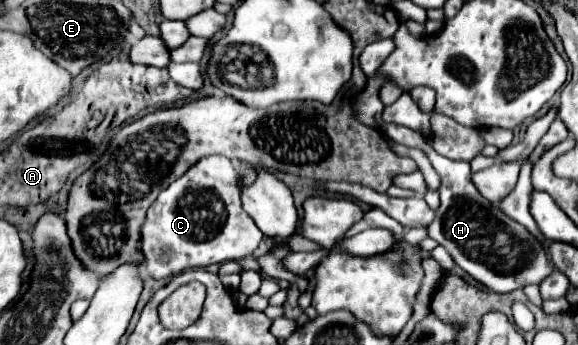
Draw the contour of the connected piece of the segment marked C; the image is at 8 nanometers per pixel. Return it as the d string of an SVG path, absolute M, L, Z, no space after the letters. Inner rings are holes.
M205 156L195 166L191 166L181 178L169 184L147 210L147 220L143 224L143 254L145 254L145 270L153 280L167 280L185 270L205 268L211 264L221 264L225 260L237 260L249 256L257 250L263 234L255 226L255 222L243 214L239 202L239 186L237 180L245 174L245 182L255 178L253 168L241 164L237 160L229 160L225 156Z

